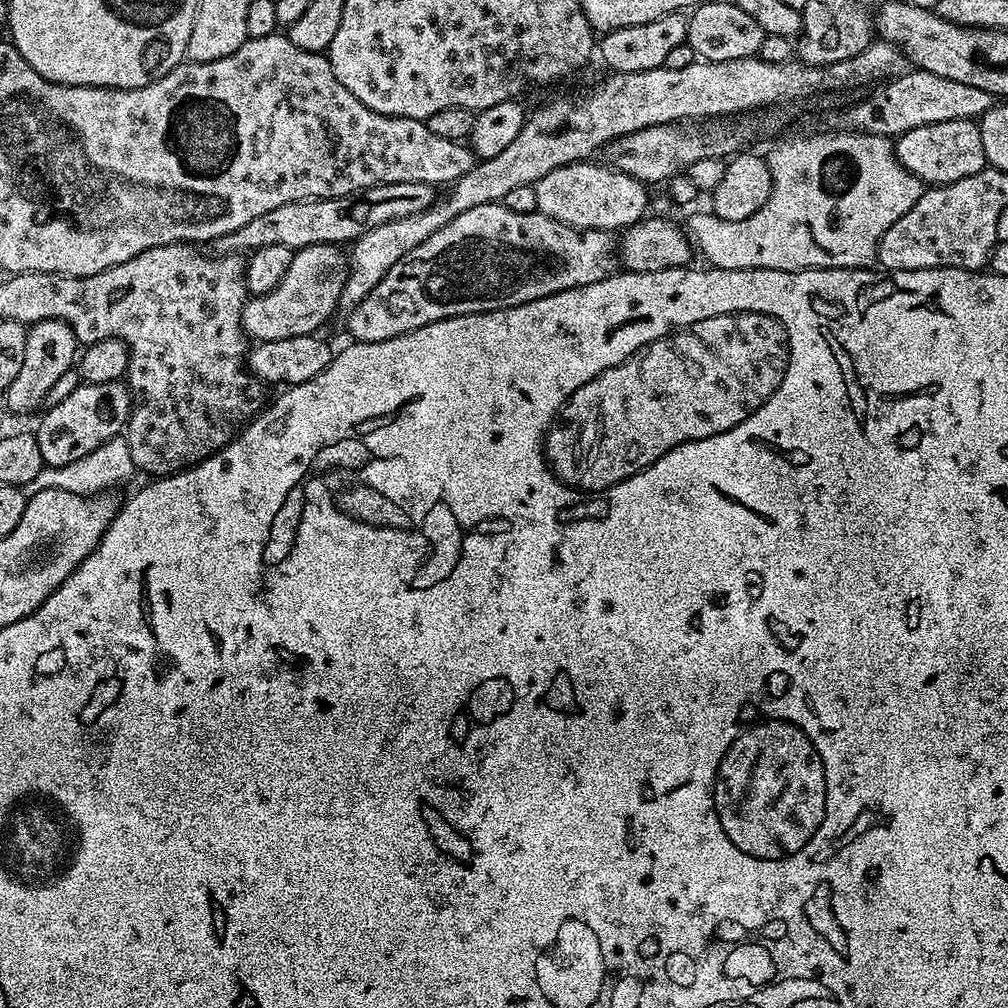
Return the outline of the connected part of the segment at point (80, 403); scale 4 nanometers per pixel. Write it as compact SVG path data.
M119 380L105 384L81 382L74 394L62 398L62 402L51 405L47 411L40 425L34 428L34 435L45 465L57 468L78 462L78 458L90 454L90 450L98 450L98 446L123 433L128 426L128 416L132 413L132 394L127 383Z

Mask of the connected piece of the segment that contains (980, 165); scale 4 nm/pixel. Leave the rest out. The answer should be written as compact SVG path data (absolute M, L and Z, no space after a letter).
M976 120L934 122L930 126L918 126L895 137L894 147L896 161L928 186L958 182L958 178L970 178L970 174L978 174L986 167L982 134Z

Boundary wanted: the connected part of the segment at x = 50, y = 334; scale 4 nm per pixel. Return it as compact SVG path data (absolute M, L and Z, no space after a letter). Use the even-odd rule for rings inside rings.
M39 320L28 328L26 338L26 358L22 358L22 370L18 370L18 378L8 387L6 399L12 412L32 412L44 404L46 394L62 374L73 367L78 356L78 341L72 328L61 320Z

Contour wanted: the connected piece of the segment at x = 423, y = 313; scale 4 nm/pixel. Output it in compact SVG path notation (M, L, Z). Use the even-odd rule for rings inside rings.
M502 202L474 206L474 210L458 214L458 218L430 234L430 238L394 262L378 284L347 313L348 332L353 341L361 344L382 342L451 316L522 306L550 294L605 280L613 271L613 252L614 236L610 232L599 232L597 228L571 228L538 211L514 214L514 210L506 210Z

